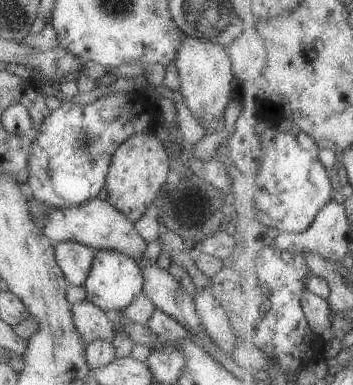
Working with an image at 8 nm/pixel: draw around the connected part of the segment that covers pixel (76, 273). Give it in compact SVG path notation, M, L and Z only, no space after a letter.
M62 241L53 244L53 253L68 286L82 286L94 260L93 248L77 242Z

